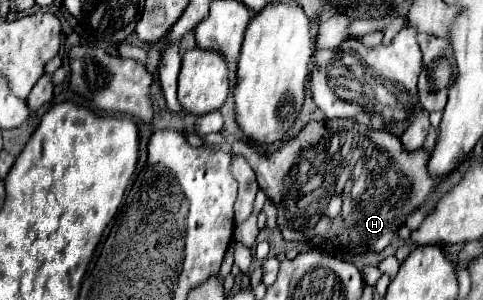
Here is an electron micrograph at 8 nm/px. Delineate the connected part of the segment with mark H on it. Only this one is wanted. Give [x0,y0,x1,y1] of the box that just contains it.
[232,119,438,257]

